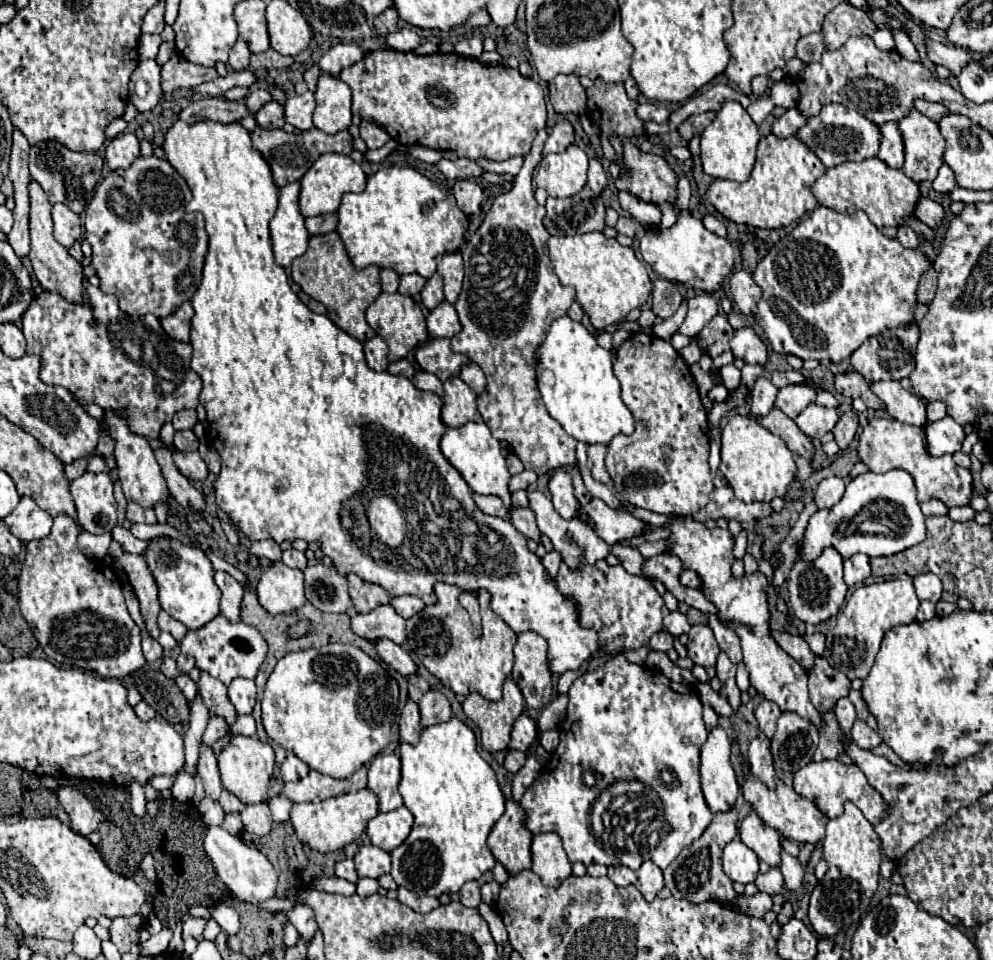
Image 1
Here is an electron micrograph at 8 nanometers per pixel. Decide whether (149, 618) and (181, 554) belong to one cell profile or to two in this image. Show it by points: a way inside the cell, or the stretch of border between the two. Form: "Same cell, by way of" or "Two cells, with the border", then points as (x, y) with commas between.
Two cells, with the border (142, 554), (158, 586), (158, 599), (160, 600), (161, 610)

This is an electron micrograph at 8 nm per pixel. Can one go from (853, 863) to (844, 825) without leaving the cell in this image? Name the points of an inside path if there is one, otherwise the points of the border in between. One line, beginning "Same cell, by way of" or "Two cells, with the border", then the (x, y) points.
Same cell, by way of (847, 853), (844, 844)

